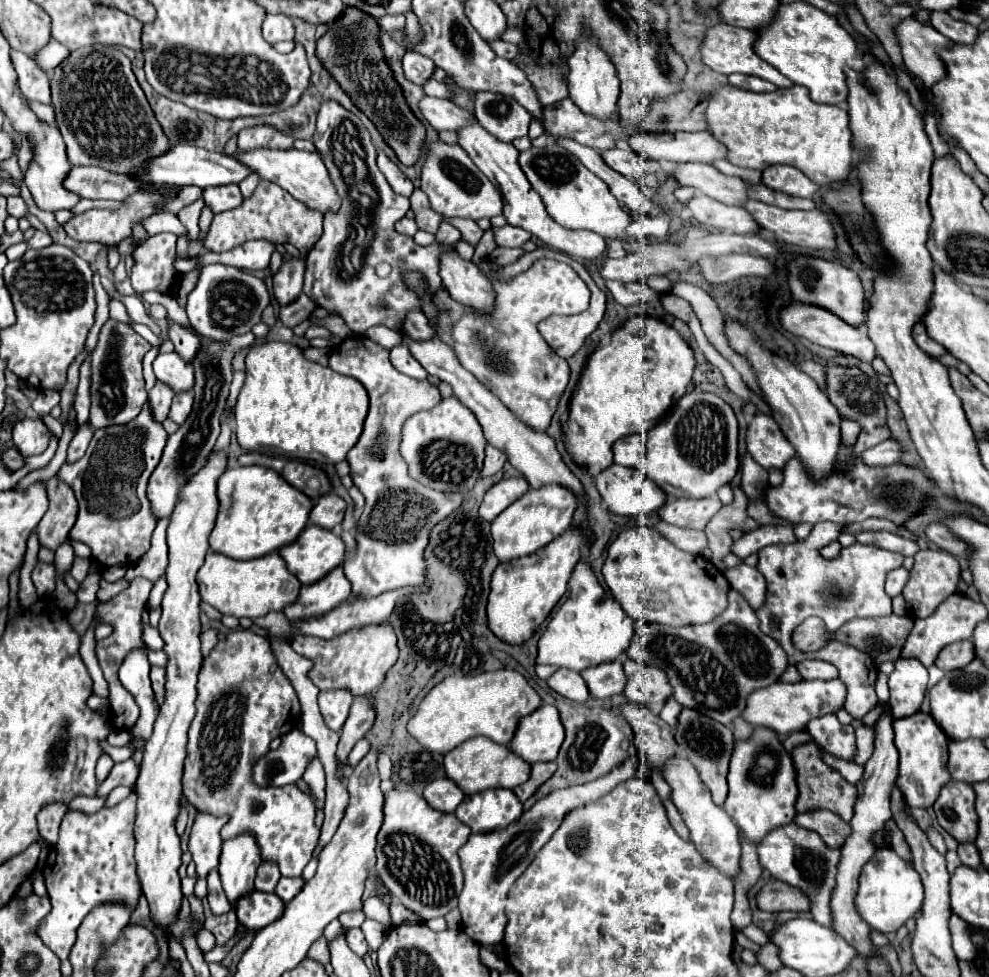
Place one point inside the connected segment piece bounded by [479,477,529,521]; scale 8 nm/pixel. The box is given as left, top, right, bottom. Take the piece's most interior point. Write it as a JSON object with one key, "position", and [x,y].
{"position":[500,496]}

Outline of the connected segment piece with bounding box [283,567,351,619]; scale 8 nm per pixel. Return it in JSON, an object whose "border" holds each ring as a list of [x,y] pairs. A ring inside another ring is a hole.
{"border":[[[335,567],[333,571],[329,571],[329,575],[325,575],[317,583],[303,585],[297,603],[285,607],[283,613],[287,615],[287,619],[307,619],[313,615],[321,615],[333,609],[335,605],[343,603],[349,593],[351,587],[349,579],[345,579],[343,567]]]}

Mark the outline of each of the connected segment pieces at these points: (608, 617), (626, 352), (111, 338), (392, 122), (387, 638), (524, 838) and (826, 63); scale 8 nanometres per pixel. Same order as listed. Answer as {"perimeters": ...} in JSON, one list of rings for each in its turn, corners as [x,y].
{"perimeters":[[[[581,559],[571,573],[567,601],[559,607],[559,611],[547,625],[547,631],[539,639],[537,663],[569,667],[581,673],[587,667],[621,659],[633,639],[633,627],[631,627],[633,621],[623,613],[621,605],[615,599],[605,597],[603,601],[603,597],[605,597],[603,587],[599,585],[587,561]]],[[[633,317],[629,319],[617,333],[613,333],[611,341],[603,347],[599,347],[581,377],[579,391],[573,397],[571,413],[567,419],[567,431],[565,431],[565,445],[571,453],[573,461],[583,467],[599,467],[605,469],[613,463],[611,447],[617,439],[627,435],[645,435],[649,433],[663,413],[671,409],[687,391],[687,385],[691,385],[695,359],[693,351],[687,345],[687,341],[667,323],[655,317]]],[[[107,319],[99,331],[97,345],[91,353],[91,427],[101,429],[109,425],[125,425],[135,419],[147,401],[141,363],[151,349],[129,323]]],[[[345,7],[337,17],[337,23],[329,23],[327,33],[317,41],[317,57],[325,63],[325,69],[333,73],[333,79],[341,83],[343,91],[353,103],[373,121],[385,143],[395,151],[397,159],[413,167],[421,155],[425,155],[427,133],[425,125],[411,111],[401,85],[397,83],[393,69],[389,67],[379,41],[381,27],[377,19],[357,11],[357,7]]],[[[381,623],[377,627],[361,627],[361,631],[347,631],[337,639],[319,639],[309,635],[297,635],[291,641],[295,653],[309,657],[313,661],[313,669],[309,671],[309,679],[319,689],[349,689],[353,695],[365,695],[377,689],[385,673],[397,661],[397,637],[393,635],[393,627],[389,623]]],[[[631,755],[621,765],[617,765],[613,771],[603,775],[601,779],[589,781],[585,785],[571,785],[565,789],[551,791],[547,797],[539,799],[529,811],[525,811],[517,821],[513,821],[509,827],[493,831],[493,833],[473,833],[469,841],[459,849],[461,857],[461,869],[465,875],[465,887],[459,895],[459,911],[461,911],[461,929],[475,941],[475,943],[501,943],[503,931],[507,925],[505,915],[505,903],[507,893],[511,885],[517,881],[517,877],[529,867],[529,863],[535,859],[537,851],[551,839],[551,835],[561,825],[561,819],[585,805],[601,799],[601,795],[607,795],[613,791],[613,787],[633,779],[637,775],[641,761],[639,755]]],[[[803,1],[791,3],[791,5],[779,5],[775,21],[767,29],[757,31],[757,43],[755,43],[755,53],[771,63],[779,73],[783,73],[787,79],[791,79],[797,85],[805,85],[811,93],[811,99],[815,103],[825,103],[825,105],[841,105],[847,101],[847,77],[845,77],[845,67],[863,73],[867,65],[863,63],[863,55],[857,47],[857,41],[839,25],[837,17],[809,5]]]]}

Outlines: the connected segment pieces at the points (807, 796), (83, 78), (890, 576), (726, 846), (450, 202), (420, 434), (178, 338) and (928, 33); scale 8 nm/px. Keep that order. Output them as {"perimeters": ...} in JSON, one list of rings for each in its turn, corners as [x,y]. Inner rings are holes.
{"perimeters":[[[[809,741],[803,745],[797,745],[791,753],[795,767],[797,767],[797,785],[799,785],[799,799],[797,799],[797,813],[815,811],[815,809],[827,809],[839,815],[843,821],[851,821],[853,817],[853,805],[857,801],[857,789],[855,785],[847,783],[839,771],[829,767],[823,761],[823,753],[817,747],[817,743]]],[[[93,45],[93,47],[81,47],[77,51],[73,51],[61,65],[55,67],[53,71],[53,79],[51,79],[51,95],[53,95],[53,109],[55,109],[55,117],[57,117],[57,127],[63,135],[63,141],[67,145],[67,157],[73,165],[97,165],[97,167],[103,167],[107,171],[113,171],[113,173],[127,173],[127,175],[135,175],[135,169],[141,167],[147,159],[155,157],[155,155],[161,155],[169,149],[169,139],[165,137],[165,133],[161,131],[133,71],[131,71],[131,61],[121,53],[119,47],[107,47],[107,45]]],[[[897,567],[897,569],[889,571],[887,573],[887,579],[885,579],[885,591],[891,597],[899,595],[903,591],[903,585],[907,583],[907,579],[909,579],[909,571],[905,567]]],[[[675,757],[665,765],[665,781],[671,787],[673,793],[673,803],[677,805],[685,825],[691,831],[691,841],[695,843],[695,849],[701,853],[701,857],[711,863],[713,867],[719,867],[719,871],[723,875],[727,875],[729,879],[735,879],[741,873],[741,845],[739,845],[739,831],[737,825],[733,823],[733,819],[727,815],[727,811],[719,805],[713,803],[711,799],[711,791],[705,787],[705,783],[699,779],[699,773],[695,771],[695,767],[683,757]]],[[[443,141],[429,145],[429,157],[421,173],[421,189],[427,193],[431,207],[445,217],[469,217],[491,219],[503,213],[503,199],[495,185],[475,167],[469,155],[459,145],[447,145]]],[[[449,397],[405,421],[401,455],[409,465],[409,475],[423,485],[447,493],[469,493],[479,479],[485,447],[487,439],[475,415],[457,397]]],[[[167,317],[167,323],[169,323],[167,335],[169,335],[169,339],[171,339],[173,345],[175,345],[175,351],[177,351],[183,359],[191,361],[191,359],[195,357],[195,353],[199,351],[199,339],[197,339],[197,335],[195,335],[193,331],[185,329],[183,325],[175,323],[175,321],[169,319],[169,317]]],[[[907,17],[897,27],[897,37],[901,41],[901,53],[907,69],[915,73],[925,87],[945,79],[947,71],[941,61],[941,49],[951,49],[953,41],[945,39],[931,25],[923,25],[913,17]]]]}

